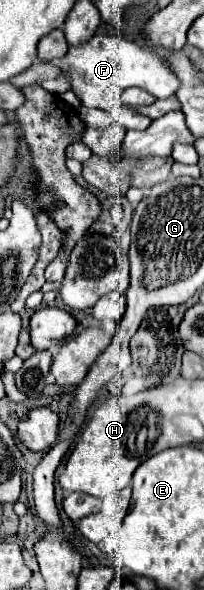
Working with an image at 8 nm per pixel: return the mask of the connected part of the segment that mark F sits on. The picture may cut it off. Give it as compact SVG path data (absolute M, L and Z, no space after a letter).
M93 35L83 45L71 45L67 55L59 59L59 67L71 81L73 93L83 101L85 107L111 109L119 95L127 87L139 87L157 99L173 95L179 87L179 79L169 71L169 67L159 59L159 55L139 47L121 35Z

